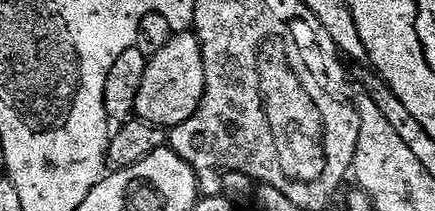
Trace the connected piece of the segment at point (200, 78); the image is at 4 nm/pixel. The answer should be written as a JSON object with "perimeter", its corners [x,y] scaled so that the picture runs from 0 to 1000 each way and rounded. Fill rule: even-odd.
{"perimeter":[[[418,161],[400,180],[384,227],[366,223],[363,261],[349,284],[349,379],[352,360],[354,398],[331,389],[317,417],[317,460],[308,474],[310,536],[338,592],[398,616],[409,588],[421,588],[455,540],[455,512],[474,464],[478,384],[464,237],[453,185],[430,190]]]}

